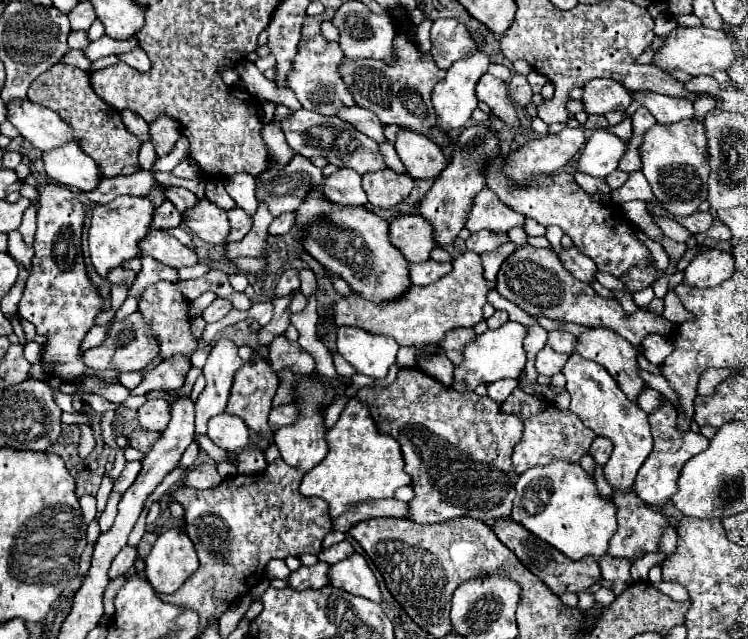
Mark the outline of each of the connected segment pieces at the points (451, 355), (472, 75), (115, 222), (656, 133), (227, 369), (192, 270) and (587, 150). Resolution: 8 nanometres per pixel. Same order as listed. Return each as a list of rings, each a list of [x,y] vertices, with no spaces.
[[[454,329],[444,337],[444,341],[440,341],[440,347],[454,365],[460,365],[460,361],[464,359],[462,349],[464,345],[468,345],[468,341],[472,341],[472,337],[476,337],[474,329]]]
[[[476,51],[470,57],[454,61],[452,67],[448,69],[446,77],[436,83],[436,87],[432,91],[432,103],[434,103],[434,111],[436,111],[436,119],[438,119],[436,129],[440,129],[442,133],[450,133],[452,129],[464,127],[470,121],[472,111],[478,107],[474,87],[476,87],[478,79],[488,71],[488,63],[490,63],[488,55],[482,53],[482,51]]]
[[[116,197],[116,201],[106,205],[96,203],[88,231],[88,243],[90,259],[100,275],[106,275],[112,267],[120,267],[122,261],[140,255],[138,241],[148,233],[148,227],[152,225],[152,213],[154,205],[148,197]]]
[[[696,119],[680,121],[670,127],[654,125],[642,143],[642,173],[646,175],[652,193],[660,199],[668,213],[688,217],[698,211],[698,205],[708,197],[708,151],[702,125]]]
[[[222,337],[212,345],[212,351],[208,353],[204,365],[206,387],[196,401],[196,433],[204,435],[208,419],[224,413],[232,379],[240,365],[244,365],[244,361],[238,357],[238,347],[232,339]]]
[[[196,264],[191,267],[184,267],[178,270],[180,280],[195,279],[205,275],[210,268],[206,265]]]
[[[610,127],[596,129],[582,149],[582,155],[578,159],[578,171],[588,173],[592,177],[610,175],[618,169],[622,157],[628,151],[628,145],[630,141],[624,141],[614,135]]]

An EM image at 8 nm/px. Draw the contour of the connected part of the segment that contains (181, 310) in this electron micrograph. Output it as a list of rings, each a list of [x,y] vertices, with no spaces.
[[[158,281],[158,283],[154,283],[154,287],[148,287],[146,295],[142,295],[142,299],[138,303],[138,309],[142,311],[146,323],[150,323],[152,333],[156,335],[156,339],[160,343],[160,357],[162,359],[168,359],[168,357],[172,357],[176,353],[190,355],[196,349],[198,341],[192,337],[190,323],[186,319],[188,301],[182,297],[182,293],[172,283]]]

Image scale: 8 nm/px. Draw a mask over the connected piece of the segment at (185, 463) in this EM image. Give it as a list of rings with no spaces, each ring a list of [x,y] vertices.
[[[198,443],[188,445],[188,449],[184,451],[184,455],[182,455],[182,459],[180,459],[178,465],[182,465],[182,467],[194,467],[194,463],[196,463],[196,459],[198,459],[198,451],[200,451]]]

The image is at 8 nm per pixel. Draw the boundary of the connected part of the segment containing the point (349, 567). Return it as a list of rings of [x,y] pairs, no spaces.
[[[354,553],[352,557],[332,565],[330,583],[352,595],[360,595],[374,603],[382,603],[378,579],[374,577],[368,561],[360,553]]]

